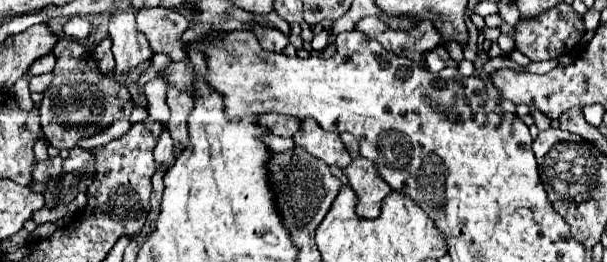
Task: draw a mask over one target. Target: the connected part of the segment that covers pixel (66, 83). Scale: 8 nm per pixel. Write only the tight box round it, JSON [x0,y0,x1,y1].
[39,17,133,149]

